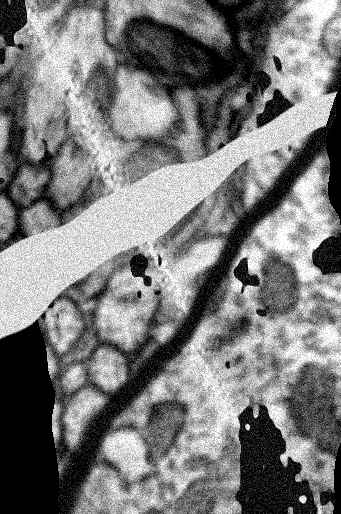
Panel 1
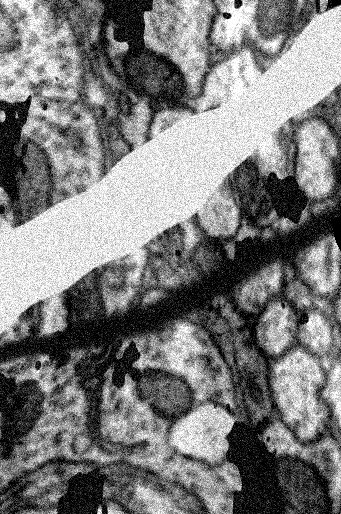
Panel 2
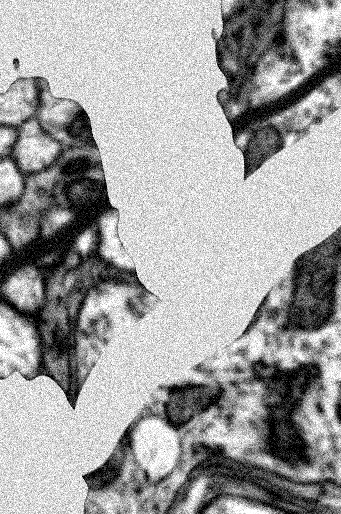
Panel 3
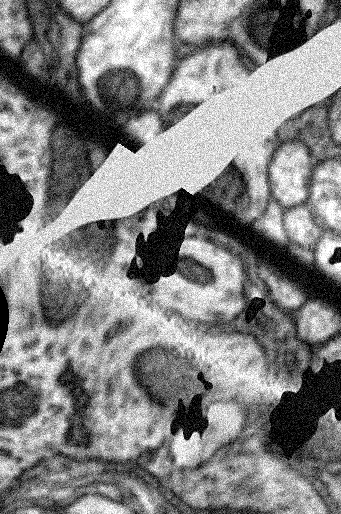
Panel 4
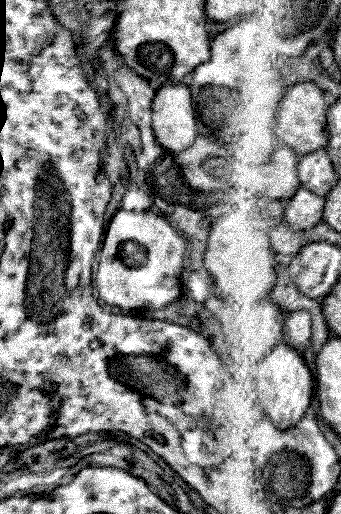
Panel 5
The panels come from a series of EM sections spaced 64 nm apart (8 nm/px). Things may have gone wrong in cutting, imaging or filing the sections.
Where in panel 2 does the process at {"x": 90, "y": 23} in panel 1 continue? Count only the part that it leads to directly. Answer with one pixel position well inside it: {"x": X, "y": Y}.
{"x": 235, "y": 85}

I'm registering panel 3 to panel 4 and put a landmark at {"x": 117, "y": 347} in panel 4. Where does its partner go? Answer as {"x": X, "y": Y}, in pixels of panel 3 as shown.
{"x": 254, "y": 376}

